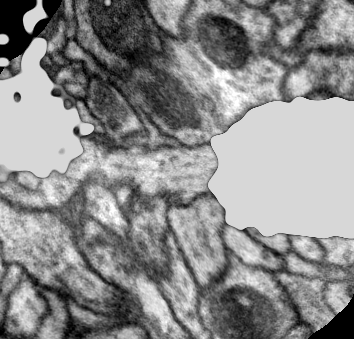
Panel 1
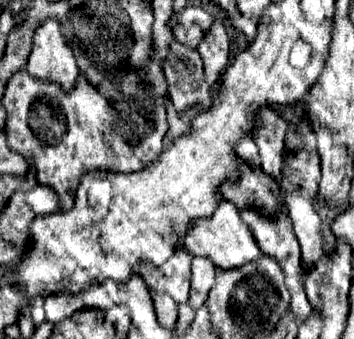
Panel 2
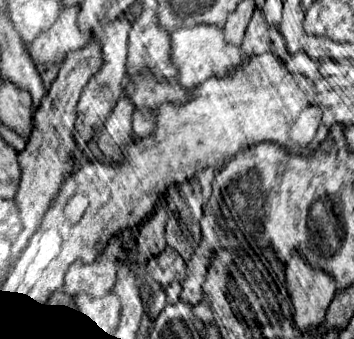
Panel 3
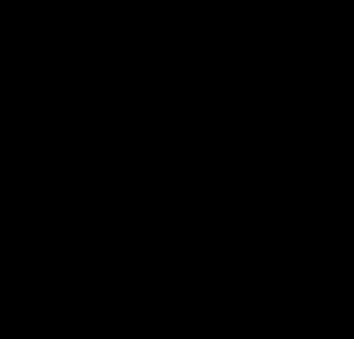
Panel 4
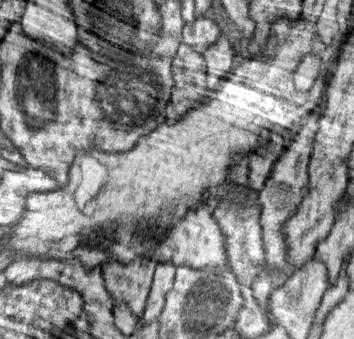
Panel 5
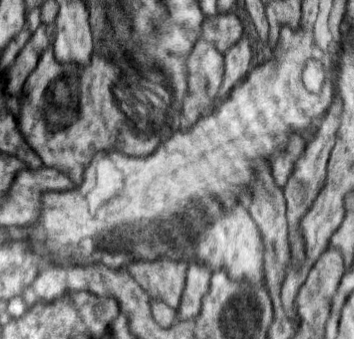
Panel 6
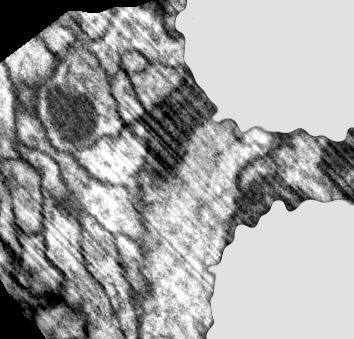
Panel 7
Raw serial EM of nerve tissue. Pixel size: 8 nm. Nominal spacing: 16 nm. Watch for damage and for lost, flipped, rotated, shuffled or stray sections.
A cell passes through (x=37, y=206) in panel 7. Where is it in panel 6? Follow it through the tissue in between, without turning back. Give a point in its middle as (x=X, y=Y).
(x=314, y=302)

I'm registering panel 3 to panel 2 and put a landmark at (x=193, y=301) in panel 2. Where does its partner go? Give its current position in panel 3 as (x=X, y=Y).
(x=250, y=7)

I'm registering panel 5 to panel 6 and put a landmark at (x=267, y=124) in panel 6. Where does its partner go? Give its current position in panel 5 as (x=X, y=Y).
(x=255, y=119)

